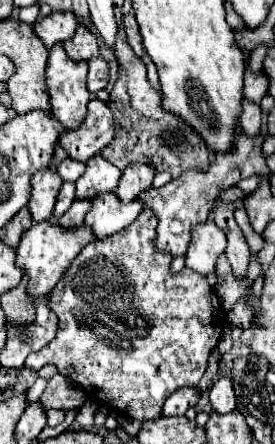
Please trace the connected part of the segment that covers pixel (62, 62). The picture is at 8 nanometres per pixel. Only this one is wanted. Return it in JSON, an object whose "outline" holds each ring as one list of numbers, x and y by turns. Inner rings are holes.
{"outline":[[57,43,51,49,49,61,47,61,47,71,45,71,45,83,47,83,47,93,49,93,49,105,51,113,65,123,67,129,75,129,81,125,81,121,87,115,87,103,91,99,91,93,87,91,87,61,73,61,65,55,65,49,61,43]]}

